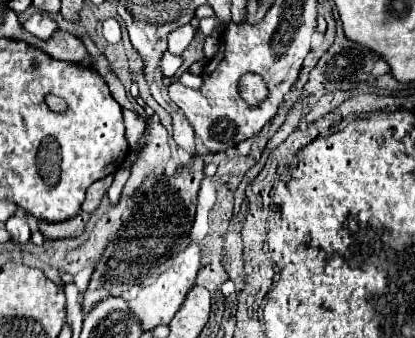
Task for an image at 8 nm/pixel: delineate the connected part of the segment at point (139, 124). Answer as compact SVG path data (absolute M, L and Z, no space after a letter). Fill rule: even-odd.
M122 109L122 113L130 152L132 152L139 146L139 140L145 131L145 122L141 116L131 110Z

